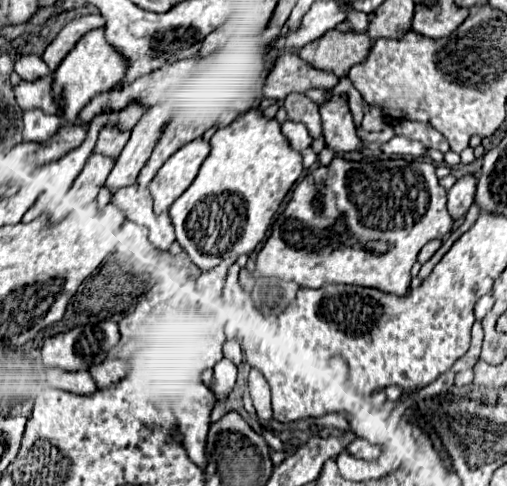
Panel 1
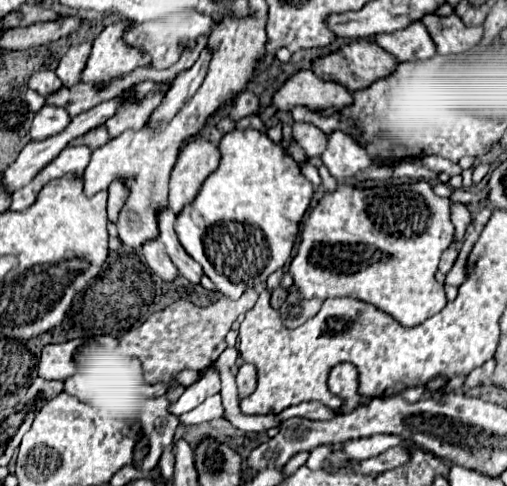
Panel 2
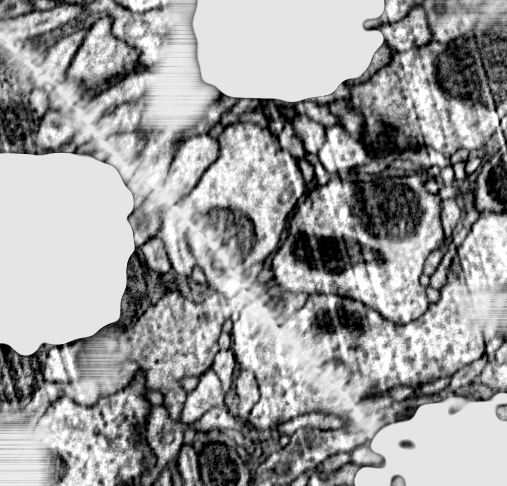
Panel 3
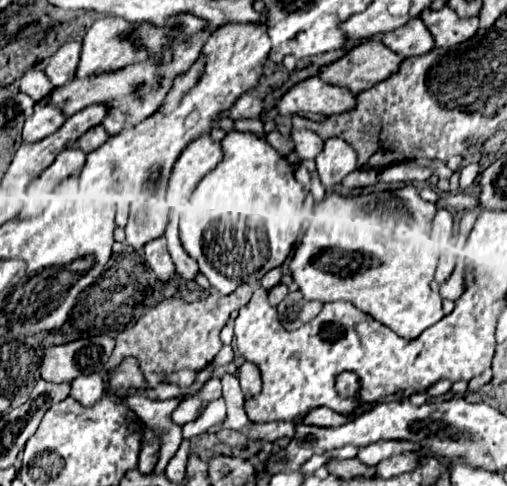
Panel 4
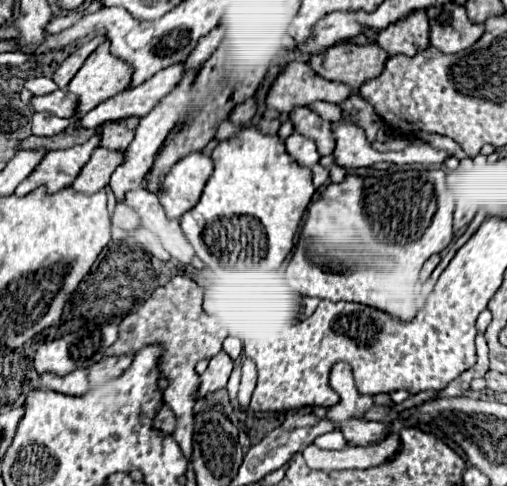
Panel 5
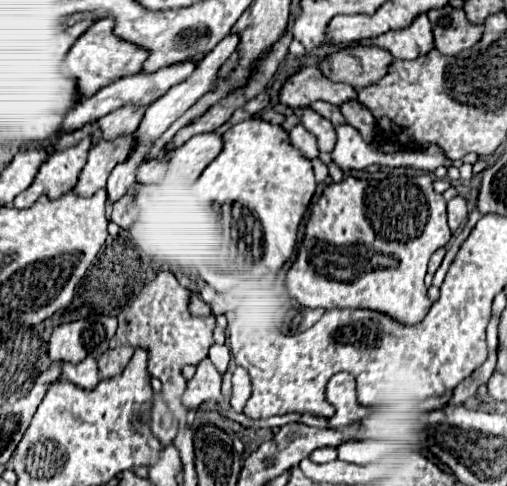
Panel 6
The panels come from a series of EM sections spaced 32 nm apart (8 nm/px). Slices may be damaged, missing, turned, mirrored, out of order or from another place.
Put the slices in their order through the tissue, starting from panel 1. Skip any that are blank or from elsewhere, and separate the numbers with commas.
1, 5, 6, 3, 2, 4

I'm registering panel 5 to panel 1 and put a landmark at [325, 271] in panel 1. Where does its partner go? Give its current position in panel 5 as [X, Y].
[344, 288]

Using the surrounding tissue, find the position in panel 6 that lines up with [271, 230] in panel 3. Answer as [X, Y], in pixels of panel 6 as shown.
[284, 237]

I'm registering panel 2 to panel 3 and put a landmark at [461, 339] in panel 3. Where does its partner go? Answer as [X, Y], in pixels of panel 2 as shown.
[477, 335]

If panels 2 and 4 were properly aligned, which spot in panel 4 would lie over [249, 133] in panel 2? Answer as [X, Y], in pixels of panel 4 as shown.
[249, 134]

